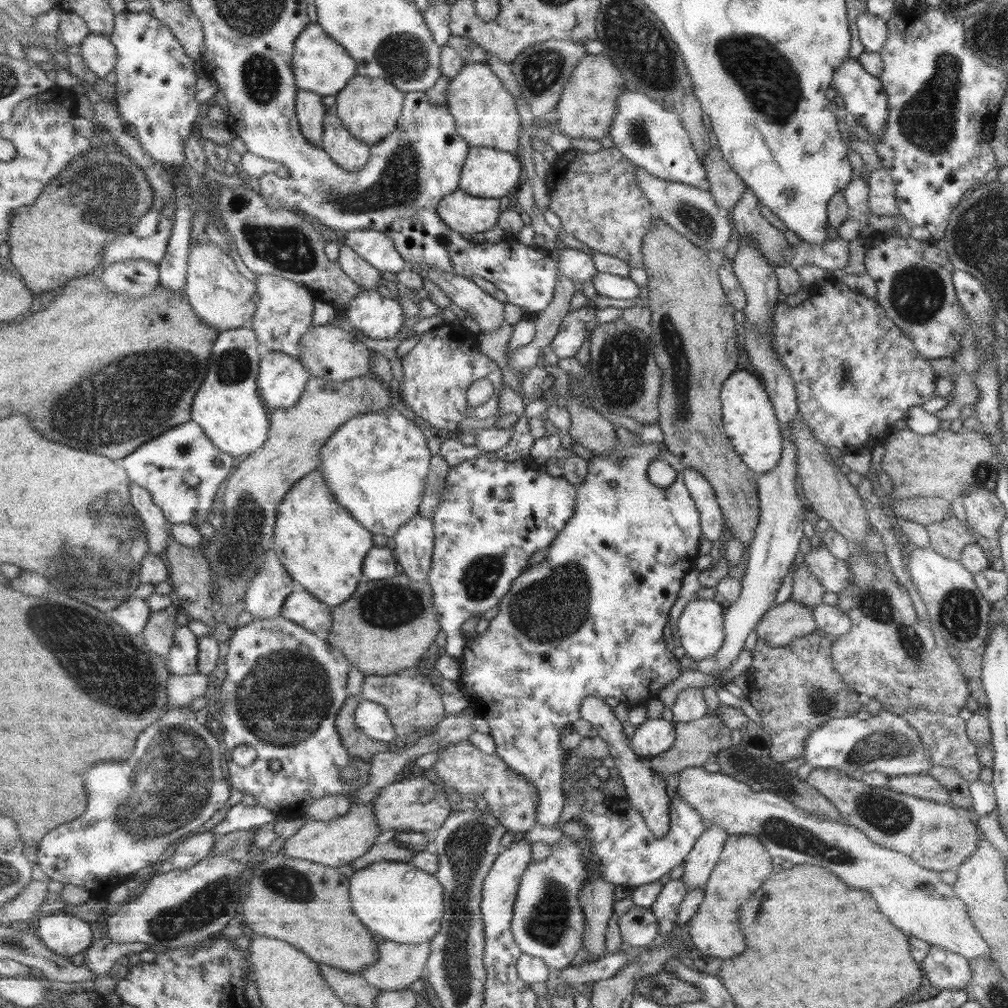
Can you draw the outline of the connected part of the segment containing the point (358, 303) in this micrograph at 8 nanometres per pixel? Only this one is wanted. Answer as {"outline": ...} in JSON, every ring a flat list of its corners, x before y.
{"outline":[[365,289,352,300,347,316,355,328,375,340,396,340,405,324,398,298,386,298,373,289]]}

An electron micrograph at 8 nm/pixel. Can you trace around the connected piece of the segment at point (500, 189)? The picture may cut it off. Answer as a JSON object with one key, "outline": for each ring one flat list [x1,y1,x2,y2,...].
{"outline":[[471,147,460,188,471,196,500,199,524,180,519,155,495,148]]}

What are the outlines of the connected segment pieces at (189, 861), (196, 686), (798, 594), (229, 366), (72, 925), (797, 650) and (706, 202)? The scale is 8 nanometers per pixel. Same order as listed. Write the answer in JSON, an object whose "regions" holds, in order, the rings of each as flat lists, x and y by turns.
{"regions":[[[212,830,196,833,175,845,175,856,165,859,161,872,173,872,193,868,204,858,211,856,216,844,216,832]],[[195,673,195,674,171,674,167,685,167,694,170,696,168,700,168,709,171,707,182,707,189,706,195,698,201,698,207,694,207,688,209,688,208,676,206,674]],[[801,564,794,570,792,576,793,586,789,600,797,602,801,606,813,607,822,604,824,590,819,586,819,581,808,571,808,568]],[[245,326,218,333,207,382,197,392,192,419,203,427,207,436,223,452,243,459,262,449,269,438,269,414,257,386,261,349,253,328]],[[65,910,39,919,34,929,39,938,61,956,75,956,81,952,85,954,86,950,94,943,89,922,77,916,69,915]],[[815,632,793,639,785,646,775,648,763,640,755,642,751,650,751,666,745,672,748,688,747,702,756,710,761,720,760,728,769,736,770,751,768,757,778,763,795,760,804,755,805,739,809,733,825,723,830,718,854,716,862,708,857,699,857,693,842,681,834,670,829,654,831,640,829,637,819,637]],[[640,167,637,168,637,181,641,191,652,202,651,206,657,216,684,234,702,251,723,252,723,248,731,240,731,227,726,214,716,206,713,196,708,191,704,192,690,185,655,178]]]}

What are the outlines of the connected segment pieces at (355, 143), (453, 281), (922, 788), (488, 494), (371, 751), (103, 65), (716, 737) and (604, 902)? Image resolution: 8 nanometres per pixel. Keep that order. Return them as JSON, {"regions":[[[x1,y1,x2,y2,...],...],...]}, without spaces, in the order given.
{"regions":[[[331,107,326,109,325,114,323,150,329,153,341,168,353,173,363,170,369,162,372,146,349,133,342,124,342,118,338,116,338,109]],[[420,264,411,266,411,270,417,271,424,280,439,285,457,306,479,324,481,333,495,332,506,322,506,303,479,288,466,276,441,272,434,266]],[[909,774,889,777,886,787,898,793,907,793,914,797,953,806,948,792,929,775]],[[489,453,451,467,441,499,434,518,437,537,433,567,427,583,433,589,439,625,447,636,446,653,461,660,467,647,461,634,463,624,499,606,513,587,514,580,530,566,527,564,529,558,537,550,551,546,574,515,578,489,564,476,551,476,545,463,537,464,530,456,508,462]],[[351,694,338,712,335,726,337,726,338,732,342,736,342,742,348,751,353,756,362,758,364,763,370,764,372,756,389,750,389,746,387,743,369,739,369,736,355,724,360,701,361,698]],[[91,33,80,46,80,55,93,72,93,77,104,79,114,72,118,63,118,48,112,38]],[[716,712,713,714,707,713,703,717,687,724,677,723,677,741,675,741,675,745,662,755,652,757,649,765,664,780,669,780,669,776,681,773,690,766,701,767,711,754,715,755,721,752,722,749,732,745,730,731,721,723,720,718,716,716]],[[601,874,587,879,580,892,580,903,586,915,585,947,596,961,605,956,605,934,607,924,613,916,615,887]]]}

